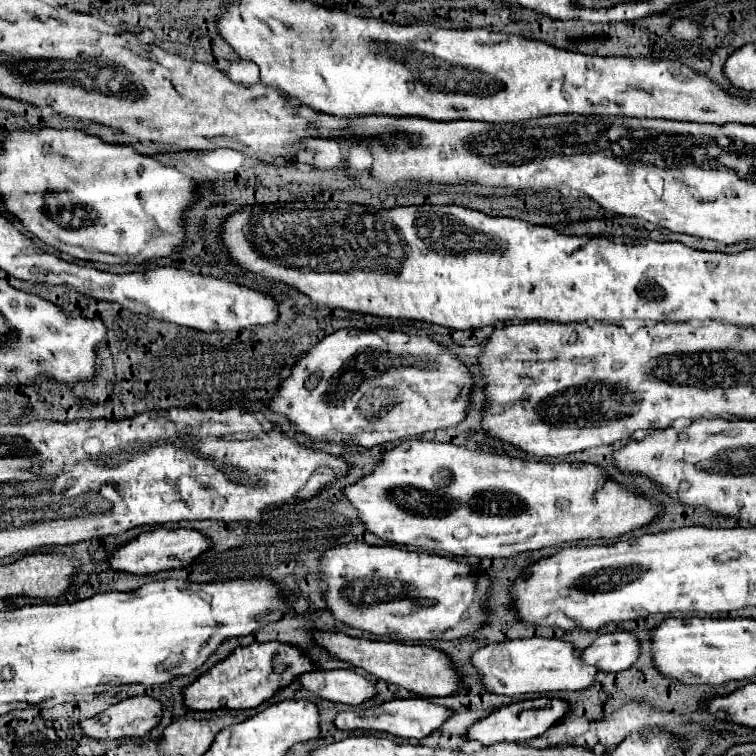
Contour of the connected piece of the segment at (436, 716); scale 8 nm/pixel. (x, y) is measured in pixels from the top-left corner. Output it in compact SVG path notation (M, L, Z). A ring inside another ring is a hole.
M409 698L409 700L389 700L383 702L375 708L369 708L365 712L339 712L335 716L335 726L339 730L377 730L377 732L387 732L393 736L401 736L401 738L425 738L429 736L433 730L437 730L447 718L451 716L451 710L437 706L425 698Z

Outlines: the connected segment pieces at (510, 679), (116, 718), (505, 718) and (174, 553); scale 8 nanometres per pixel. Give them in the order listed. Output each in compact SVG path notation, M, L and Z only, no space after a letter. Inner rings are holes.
M523 638L487 644L471 654L471 666L479 676L479 684L489 694L503 696L581 690L591 686L597 676L597 668L581 664L573 644L557 638Z
M149 696L121 700L93 718L79 722L85 736L93 740L119 740L147 734L159 724L161 704Z
M535 698L535 700L523 700L523 702L515 702L509 706L501 706L495 708L491 714L487 714L485 718L477 720L465 734L467 740L477 740L483 746L491 746L497 742L523 742L535 736L541 736L547 728L551 728L555 722L559 722L565 712L567 712L567 704L559 698Z
M155 528L151 532L143 532L137 538L129 540L127 544L113 548L109 552L107 564L113 570L127 572L127 574L155 574L159 570L171 570L171 568L183 568L193 562L201 552L205 552L211 546L211 542L199 534L197 530L189 528L175 528L175 530L165 530L165 528Z

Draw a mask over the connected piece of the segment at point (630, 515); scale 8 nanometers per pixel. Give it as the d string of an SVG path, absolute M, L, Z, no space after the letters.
M417 438L411 440L403 440L401 444L393 446L391 450L387 450L381 458L381 462L375 466L375 470L363 478L359 478L355 484L345 486L343 490L345 498L349 500L349 504L357 510L359 520L363 524L363 528L367 532L371 532L373 536L397 544L399 548L407 548L407 550L427 550L433 554L443 554L443 556L475 556L475 558L511 558L519 552L527 552L527 550L539 550L545 546L565 546L569 542L575 540L585 540L585 538L617 538L629 530L641 528L645 524L649 524L657 514L659 514L659 506L653 504L651 500L639 498L633 492L617 486L615 482L609 482L605 472L599 466L593 464L583 464L583 462L575 462L575 464L567 464L567 462L531 462L531 460L521 460L521 458L509 458L509 456L501 456L501 454L491 454L491 452L475 452L463 446L455 446L455 444L439 444L439 442L423 442Z

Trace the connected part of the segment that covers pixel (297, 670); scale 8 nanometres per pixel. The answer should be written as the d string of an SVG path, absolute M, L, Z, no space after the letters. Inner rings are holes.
M267 642L267 644L251 644L235 648L225 660L217 662L209 668L203 676L199 676L193 684L183 690L183 704L189 710L217 710L217 708L231 708L231 710L245 710L255 708L267 698L271 698L279 688L287 686L293 678L303 672L313 670L311 660L299 654L297 648L281 642ZM277 666L285 666L283 672Z

